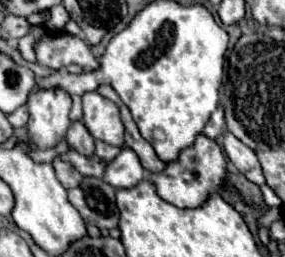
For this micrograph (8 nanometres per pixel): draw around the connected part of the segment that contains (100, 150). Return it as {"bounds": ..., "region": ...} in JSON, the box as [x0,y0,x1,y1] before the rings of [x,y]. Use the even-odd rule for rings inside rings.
{"bounds":[95,142,121,162],"region":[[[95,142],[95,154],[105,162],[113,160],[119,152],[121,152],[121,148],[117,148],[117,146],[111,146],[111,144],[105,144],[105,142]]]}

